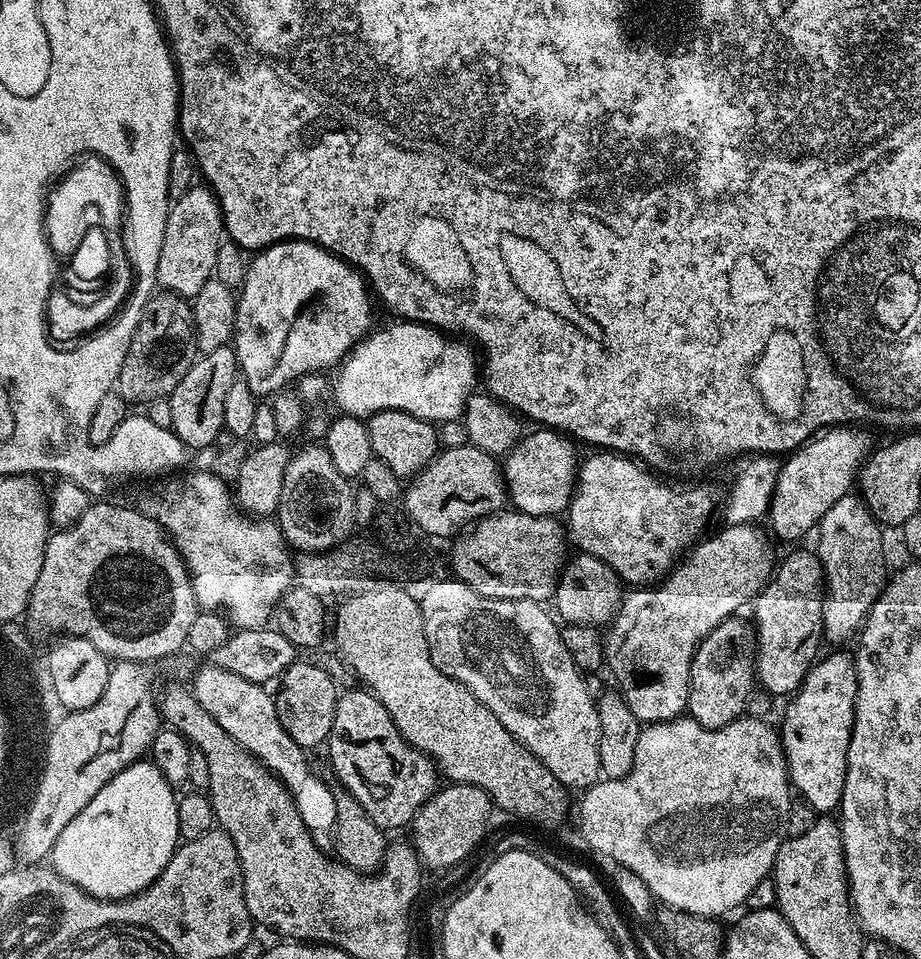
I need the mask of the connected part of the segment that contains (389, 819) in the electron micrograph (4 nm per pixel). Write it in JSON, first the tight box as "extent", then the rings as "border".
{"extent":[326,686,438,829],"border":[[[355,686],[339,697],[334,714],[333,726],[326,741],[328,760],[332,763],[332,772],[340,779],[339,787],[348,791],[366,810],[366,814],[382,829],[400,828],[411,825],[416,812],[431,796],[438,791],[438,769],[431,756],[422,754],[402,738],[398,726],[390,718],[386,706],[363,687]]]}

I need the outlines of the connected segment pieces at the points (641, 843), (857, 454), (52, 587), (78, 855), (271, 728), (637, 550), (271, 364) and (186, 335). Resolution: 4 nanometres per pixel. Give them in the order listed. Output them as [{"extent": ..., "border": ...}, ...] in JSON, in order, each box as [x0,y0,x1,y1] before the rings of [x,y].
[{"extent":[580,714,794,918],"border":[[[685,714],[677,718],[677,720],[667,720],[666,722],[658,722],[657,724],[649,724],[641,727],[638,734],[638,747],[634,749],[634,766],[630,770],[630,774],[626,774],[626,778],[618,778],[617,780],[610,780],[607,778],[601,779],[599,784],[593,784],[592,787],[583,789],[582,795],[584,796],[580,800],[580,836],[597,852],[600,856],[609,856],[613,861],[613,865],[620,865],[622,867],[628,867],[638,874],[639,878],[642,878],[649,890],[659,899],[665,906],[675,908],[678,911],[686,911],[690,914],[707,916],[713,918],[723,918],[727,912],[735,910],[739,904],[743,905],[747,901],[748,895],[754,890],[758,883],[762,882],[770,876],[775,866],[775,856],[778,854],[779,848],[782,846],[786,839],[786,833],[788,831],[788,819],[790,818],[790,810],[794,803],[794,789],[788,779],[788,763],[784,757],[784,743],[780,740],[780,733],[775,727],[772,728],[764,720],[748,720],[749,718],[741,718],[730,722],[726,726],[721,728],[707,728],[699,724],[697,720],[693,720],[691,716]]]},{"extent":[766,426,873,541],"border":[[[833,426],[800,445],[781,463],[772,504],[766,513],[767,519],[772,519],[770,532],[777,541],[802,539],[819,525],[826,510],[838,498],[853,491],[858,473],[873,447],[871,438],[864,432],[867,431],[856,426]]]},{"extent":[30,502,198,662],"border":[[[104,502],[89,503],[77,521],[49,535],[42,570],[30,594],[32,615],[39,623],[59,627],[66,636],[86,638],[90,646],[98,646],[100,653],[112,662],[149,662],[172,656],[187,645],[190,626],[194,626],[198,611],[188,567],[176,545],[169,540],[168,533],[158,526],[158,522],[142,515],[139,508],[124,509],[120,504],[100,503]]]},{"extent":[50,759,181,900],"border":[[[151,759],[136,760],[126,770],[122,770],[58,834],[58,842],[54,842],[50,857],[51,867],[62,878],[66,878],[74,886],[78,886],[91,896],[97,896],[100,900],[125,900],[127,896],[133,896],[154,882],[158,874],[170,862],[170,858],[176,853],[181,843],[180,831],[178,830],[178,796],[173,785],[166,782],[162,776],[162,770],[153,764]]]},{"extent":[190,664,336,849],"border":[[[205,664],[205,668],[198,669],[196,677],[190,681],[192,694],[198,698],[202,710],[206,710],[206,714],[210,714],[210,718],[214,718],[214,722],[218,722],[238,746],[262,761],[284,783],[308,833],[318,847],[331,849],[336,831],[336,792],[312,773],[308,765],[309,753],[283,729],[273,693],[268,693],[265,685],[250,682],[219,664]]]},{"extent":[566,450,718,586],"border":[[[596,450],[591,453],[593,456],[583,457],[582,463],[579,465],[576,482],[572,489],[572,500],[568,503],[568,511],[566,513],[566,536],[572,544],[581,553],[596,556],[602,562],[606,562],[611,568],[616,570],[617,576],[628,586],[651,586],[664,579],[669,572],[672,571],[674,565],[681,559],[682,554],[687,553],[705,535],[704,527],[712,520],[712,511],[717,511],[718,496],[712,493],[712,488],[708,484],[700,484],[704,482],[696,482],[693,488],[675,488],[675,483],[665,482],[657,473],[649,470],[645,465],[637,462],[633,457],[626,456],[611,450]]]},{"extent":[230,240,374,398],"border":[[[281,240],[259,249],[253,256],[256,257],[253,260],[251,257],[244,281],[238,288],[230,346],[236,351],[239,375],[248,383],[252,393],[258,398],[268,398],[281,391],[287,380],[295,381],[297,376],[320,372],[324,368],[335,369],[373,327],[374,300],[361,273],[342,257],[309,240]]]},{"extent":[118,291,197,406],"border":[[[157,291],[144,308],[134,338],[130,338],[130,350],[126,350],[126,362],[122,362],[118,381],[121,398],[132,406],[147,406],[153,400],[171,396],[174,386],[182,382],[182,374],[190,370],[197,358],[193,305],[177,292]]]}]

